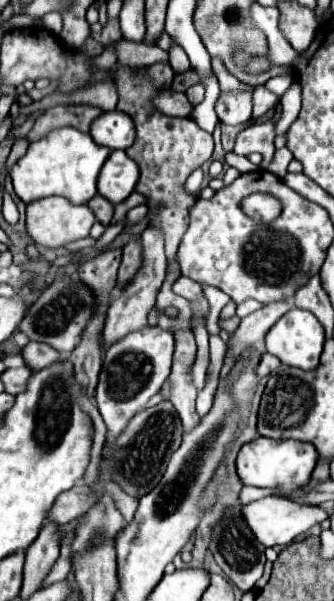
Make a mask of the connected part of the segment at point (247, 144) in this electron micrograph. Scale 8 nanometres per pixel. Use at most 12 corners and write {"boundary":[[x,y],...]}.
{"boundary":[[251,124],[235,138],[235,154],[259,152],[261,168],[273,160],[275,124]]}

